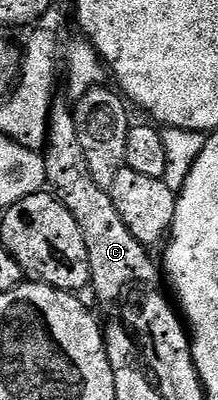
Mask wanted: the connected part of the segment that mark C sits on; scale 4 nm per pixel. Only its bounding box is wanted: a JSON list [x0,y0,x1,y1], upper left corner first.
[44,105,160,303]

